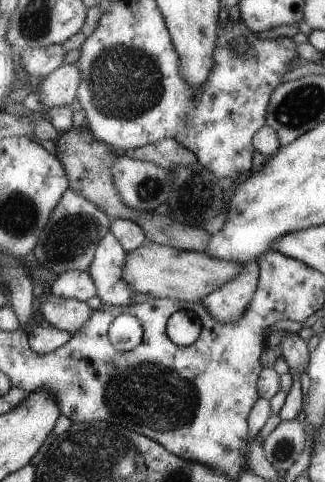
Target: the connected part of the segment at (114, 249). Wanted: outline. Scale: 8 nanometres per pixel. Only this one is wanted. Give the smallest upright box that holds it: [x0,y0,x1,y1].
[88,230,135,306]

